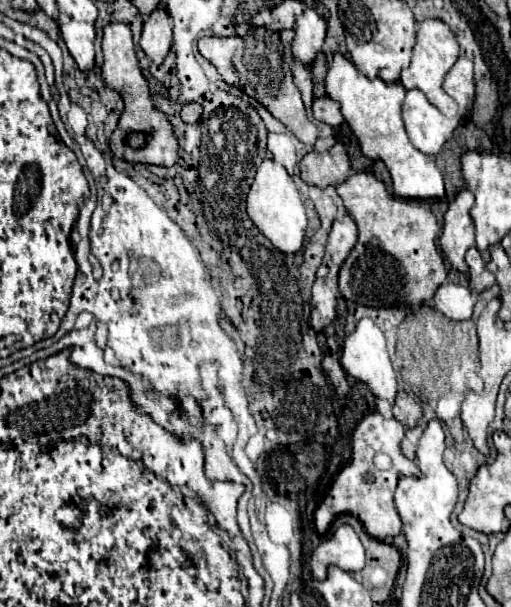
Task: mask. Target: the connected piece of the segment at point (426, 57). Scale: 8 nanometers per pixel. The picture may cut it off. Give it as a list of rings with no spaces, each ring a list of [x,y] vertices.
[[[426,19],[418,25],[414,55],[412,55],[410,65],[402,71],[400,81],[406,89],[420,89],[428,97],[428,101],[432,105],[436,105],[444,115],[454,115],[456,103],[444,93],[442,81],[444,81],[446,73],[450,71],[450,67],[456,63],[456,59],[458,59],[458,41],[452,35],[452,31],[448,29],[448,25],[444,25],[440,19]]]

